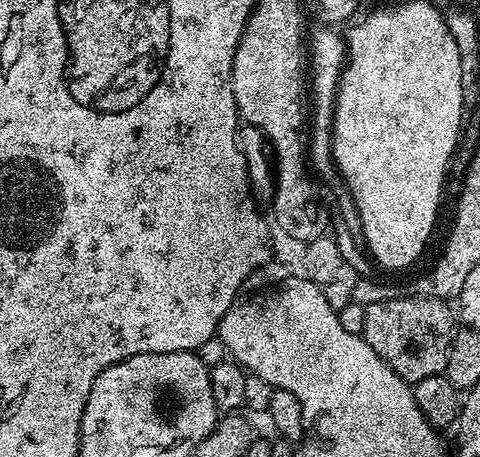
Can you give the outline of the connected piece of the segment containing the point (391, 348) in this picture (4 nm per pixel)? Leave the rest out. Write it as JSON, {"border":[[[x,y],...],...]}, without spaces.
{"border":[[[400,296],[387,302],[366,304],[365,312],[361,335],[365,337],[371,350],[375,350],[375,354],[379,354],[379,358],[383,358],[383,362],[387,362],[387,366],[391,366],[391,370],[395,370],[395,374],[399,374],[399,378],[406,384],[412,386],[423,378],[444,373],[455,331],[455,312],[446,301],[437,300],[433,296]]]}

